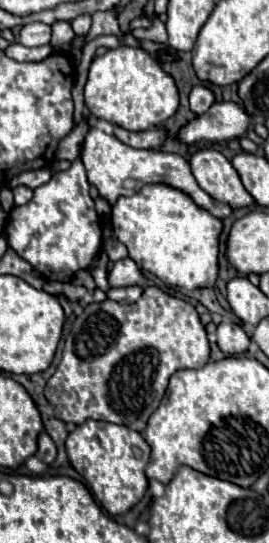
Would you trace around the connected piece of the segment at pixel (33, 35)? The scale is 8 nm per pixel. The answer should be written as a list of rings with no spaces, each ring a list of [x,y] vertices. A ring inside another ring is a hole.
[[[31,22],[21,28],[19,42],[23,46],[45,46],[51,42],[51,26],[41,22]]]

